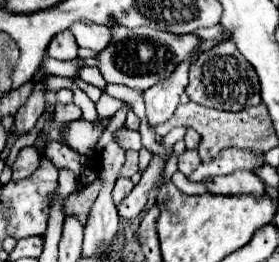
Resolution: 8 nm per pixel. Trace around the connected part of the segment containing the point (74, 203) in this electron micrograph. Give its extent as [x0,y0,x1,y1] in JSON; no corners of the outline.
[66,177,102,225]

